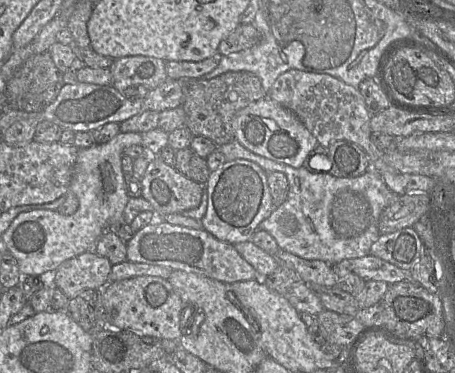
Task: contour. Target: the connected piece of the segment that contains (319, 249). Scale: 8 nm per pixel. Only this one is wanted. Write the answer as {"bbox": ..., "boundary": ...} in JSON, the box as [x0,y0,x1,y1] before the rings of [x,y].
{"bbox":[217,140,400,265],"boundary":[[[233,140],[227,144],[221,145],[217,149],[219,149],[219,151],[223,153],[227,161],[232,161],[236,159],[250,160],[256,163],[257,165],[259,165],[265,172],[281,172],[287,177],[288,184],[289,184],[289,191],[288,191],[288,195],[285,202],[283,202],[280,206],[274,208],[270,216],[264,219],[260,223],[259,229],[268,232],[275,239],[280,249],[285,250],[303,259],[321,260],[330,265],[334,265],[338,262],[341,262],[342,260],[361,258],[361,257],[370,255],[370,249],[372,244],[381,235],[379,232],[379,218],[381,213],[388,205],[390,205],[395,200],[396,196],[400,196],[400,195],[394,194],[385,184],[381,176],[377,172],[375,172],[372,168],[357,177],[335,177],[330,175],[329,173],[311,172],[303,166],[300,168],[294,168],[286,164],[275,162],[273,160],[270,160],[268,158],[262,157],[260,155],[257,155],[251,152],[250,150],[242,146],[237,140]]]}

